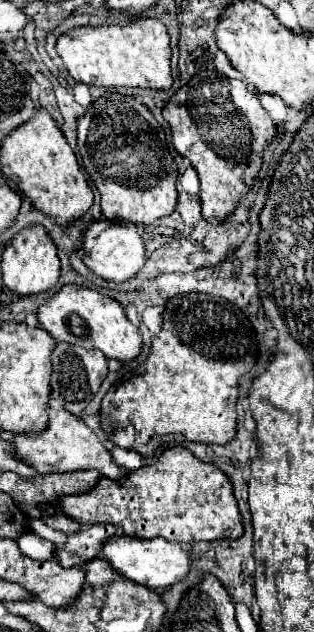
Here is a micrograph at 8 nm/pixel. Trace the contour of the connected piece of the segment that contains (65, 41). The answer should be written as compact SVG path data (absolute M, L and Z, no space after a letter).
M136 18L128 24L76 26L58 36L56 52L76 82L96 84L104 88L138 86L138 88L170 88L170 38L166 26L158 18Z

